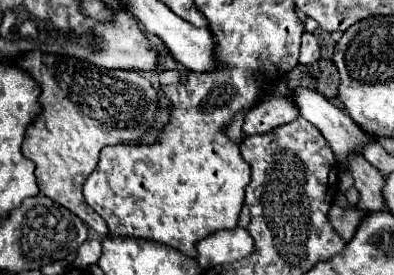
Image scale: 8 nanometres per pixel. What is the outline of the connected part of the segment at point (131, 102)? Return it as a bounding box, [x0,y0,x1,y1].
[19,52,159,234]

